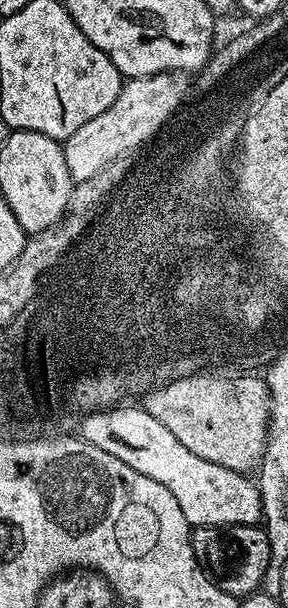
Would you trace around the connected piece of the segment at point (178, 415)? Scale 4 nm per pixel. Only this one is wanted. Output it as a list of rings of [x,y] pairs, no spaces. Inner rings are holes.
[[[202,373],[193,377],[185,377],[179,381],[168,383],[161,389],[153,389],[144,394],[141,406],[149,413],[149,417],[157,417],[189,453],[197,453],[197,457],[205,457],[205,461],[213,461],[213,465],[225,465],[225,469],[251,473],[263,461],[263,450],[267,444],[267,420],[269,418],[269,400],[267,385],[262,378],[255,375],[239,375],[236,379],[218,379],[212,373]]]

